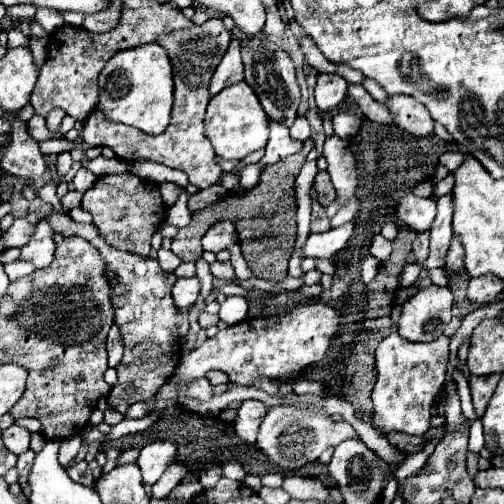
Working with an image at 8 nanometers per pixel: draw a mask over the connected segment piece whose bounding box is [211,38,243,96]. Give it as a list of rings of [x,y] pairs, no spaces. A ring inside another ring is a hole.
[[[231,40],[229,50],[225,52],[221,64],[217,66],[213,78],[211,78],[211,96],[219,94],[225,86],[237,84],[243,80],[243,62],[241,62],[241,42]]]

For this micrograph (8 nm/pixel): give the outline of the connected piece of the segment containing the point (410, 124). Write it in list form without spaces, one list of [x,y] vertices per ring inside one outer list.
[[[391,96],[389,106],[391,114],[395,114],[395,124],[407,130],[413,136],[433,136],[435,120],[431,118],[429,110],[411,96]]]

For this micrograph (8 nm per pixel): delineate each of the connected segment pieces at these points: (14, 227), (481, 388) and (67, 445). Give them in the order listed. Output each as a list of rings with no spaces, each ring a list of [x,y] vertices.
[[[25,217],[15,219],[11,225],[11,230],[5,234],[7,248],[13,248],[13,246],[21,248],[21,246],[25,246],[29,242],[29,238],[31,238],[34,230],[35,225],[28,222]]]
[[[489,374],[489,376],[469,376],[469,386],[471,386],[471,394],[473,394],[473,406],[475,406],[475,414],[483,416],[489,400],[497,388],[497,382],[501,380],[501,374]]]
[[[73,436],[73,438],[65,438],[61,440],[61,448],[59,448],[59,464],[67,466],[79,452],[81,446],[81,436]]]

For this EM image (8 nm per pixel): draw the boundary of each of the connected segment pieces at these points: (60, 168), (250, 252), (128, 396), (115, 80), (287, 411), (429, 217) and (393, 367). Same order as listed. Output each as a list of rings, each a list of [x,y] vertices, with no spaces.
[[[61,152],[59,154],[59,160],[57,160],[57,174],[59,174],[59,178],[63,180],[65,178],[65,174],[71,170],[71,154],[69,152]]]
[[[313,140],[305,142],[305,148],[293,156],[287,156],[283,160],[279,160],[273,166],[267,166],[261,172],[261,182],[259,186],[255,186],[253,190],[247,190],[245,194],[227,194],[223,200],[219,200],[217,204],[209,204],[207,208],[199,210],[197,214],[193,214],[191,224],[181,228],[177,232],[177,236],[173,238],[173,246],[171,250],[183,260],[195,260],[197,258],[197,244],[201,242],[203,234],[221,220],[231,220],[237,228],[239,234],[239,244],[241,244],[241,252],[243,258],[247,260],[249,268],[253,274],[259,274],[259,270],[265,270],[265,262],[269,262],[269,282],[279,282],[287,276],[287,262],[289,256],[293,252],[293,244],[295,244],[295,212],[297,212],[297,204],[295,204],[295,178],[301,170],[301,166],[305,164],[307,152],[313,148]]]
[[[51,212],[49,222],[61,236],[81,236],[91,242],[105,260],[105,274],[111,282],[111,298],[121,298],[121,306],[115,308],[115,324],[121,330],[125,342],[125,354],[117,366],[117,384],[109,392],[107,402],[111,408],[125,408],[135,402],[143,402],[157,394],[157,390],[173,376],[179,358],[181,342],[177,336],[177,306],[171,296],[171,288],[177,282],[173,272],[163,272],[157,258],[145,258],[131,252],[121,252],[109,246],[95,224],[79,224],[69,214]]]
[[[157,42],[117,52],[103,68],[99,86],[101,94],[97,108],[109,120],[135,126],[153,136],[169,126],[173,108],[173,68],[167,50]]]
[[[275,406],[269,408],[267,416],[261,422],[257,446],[267,454],[273,464],[281,466],[283,470],[295,470],[309,462],[315,462],[323,454],[323,450],[335,448],[339,442],[349,438],[359,438],[359,434],[345,420],[335,422],[327,414],[315,414],[297,406]]]
[[[407,194],[397,206],[395,220],[401,220],[415,232],[427,232],[427,230],[431,230],[431,224],[437,214],[435,204],[437,204],[435,196],[419,198],[415,194]]]
[[[397,332],[379,342],[375,350],[377,358],[377,382],[373,388],[373,424],[381,434],[405,432],[423,436],[431,424],[431,404],[445,380],[445,368],[449,362],[449,338],[439,336],[433,342],[409,342]]]

